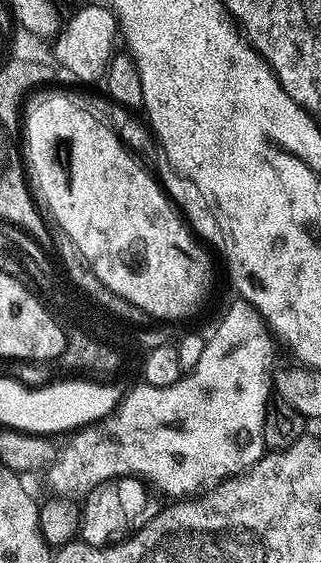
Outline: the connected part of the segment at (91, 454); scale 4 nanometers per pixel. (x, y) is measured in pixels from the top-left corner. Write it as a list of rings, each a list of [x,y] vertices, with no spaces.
[[[234,299],[222,322],[215,327],[214,334],[206,337],[200,363],[196,363],[194,369],[172,383],[172,387],[138,383],[131,393],[123,396],[114,412],[91,425],[82,426],[69,438],[71,441],[66,446],[61,446],[48,470],[53,492],[60,497],[78,499],[113,477],[132,477],[163,489],[170,499],[190,499],[215,489],[230,477],[245,473],[261,459],[266,449],[264,415],[272,400],[276,376],[274,360],[278,357],[274,343],[276,337],[256,307],[247,301]]]

